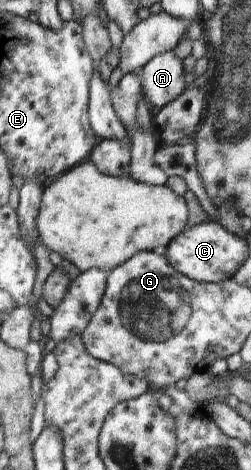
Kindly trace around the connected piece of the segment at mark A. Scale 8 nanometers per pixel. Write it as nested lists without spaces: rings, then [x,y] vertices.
[[[168,51],[154,56],[139,70],[142,94],[150,100],[154,111],[159,111],[159,108],[172,102],[188,87],[184,82],[185,72],[183,71],[182,61],[179,57],[176,57],[174,51]]]

